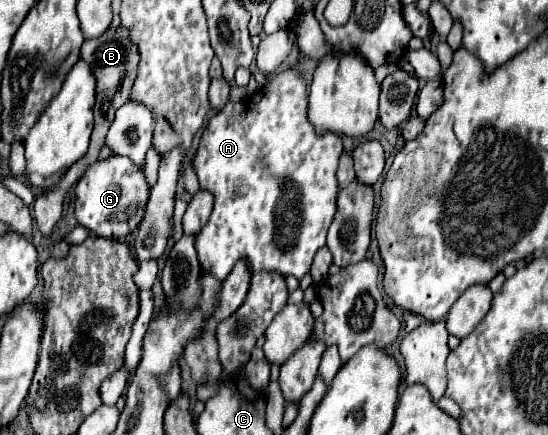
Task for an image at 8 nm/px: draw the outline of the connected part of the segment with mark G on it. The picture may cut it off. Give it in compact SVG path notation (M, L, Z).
M111 155L105 161L95 161L87 167L75 187L75 217L97 237L123 239L123 233L137 229L145 215L149 199L149 183L145 179L145 167L135 167L131 159Z

